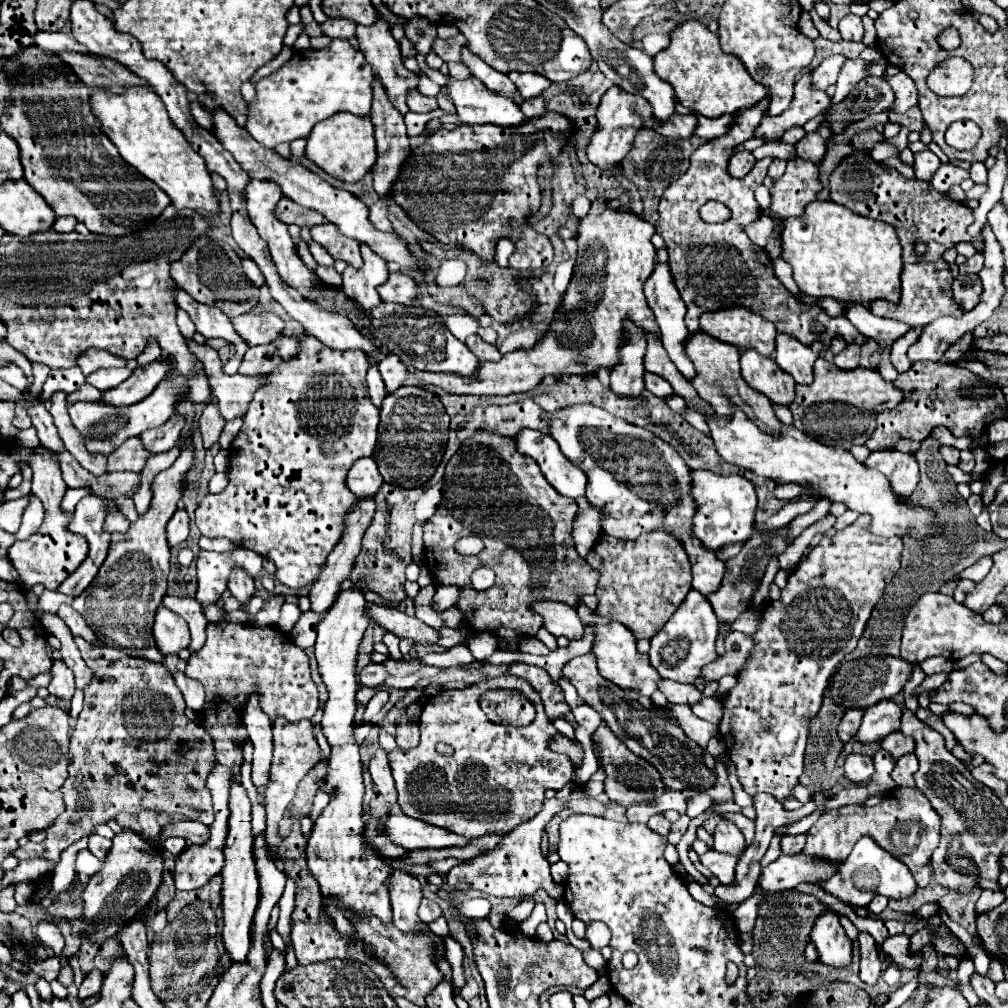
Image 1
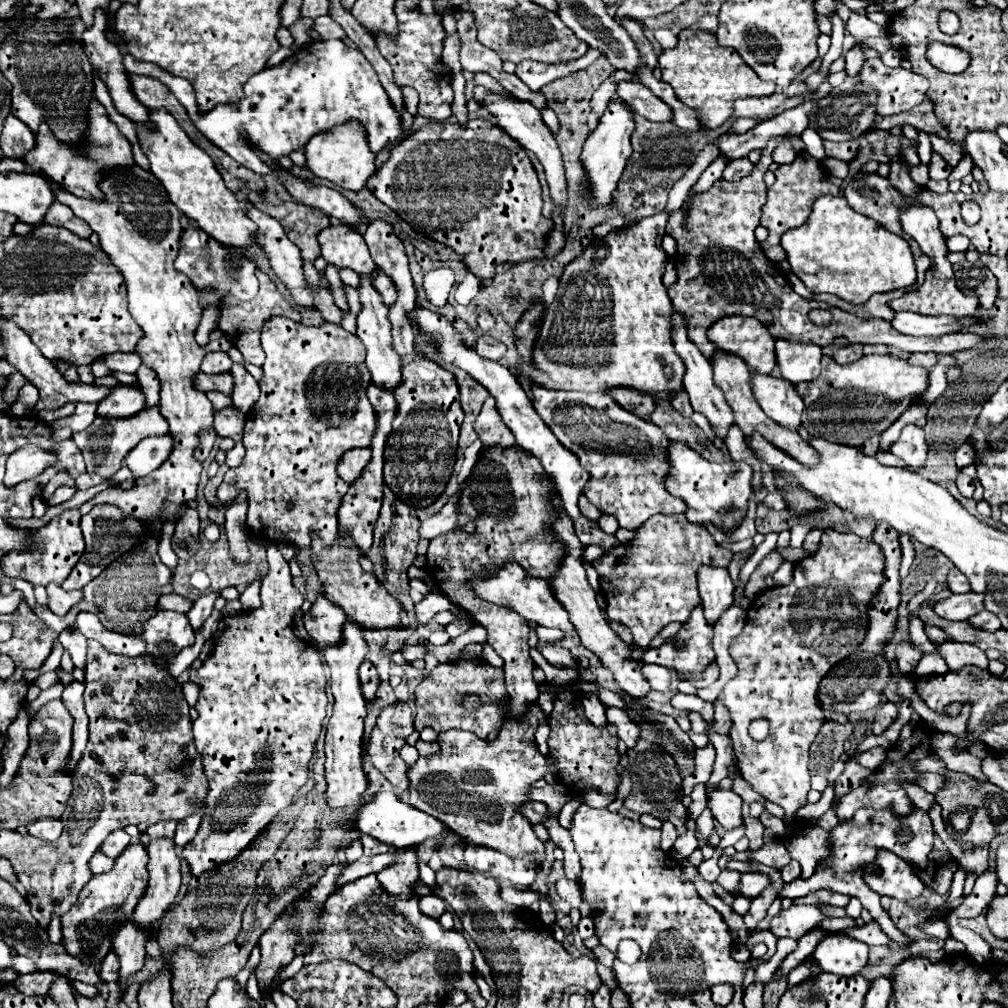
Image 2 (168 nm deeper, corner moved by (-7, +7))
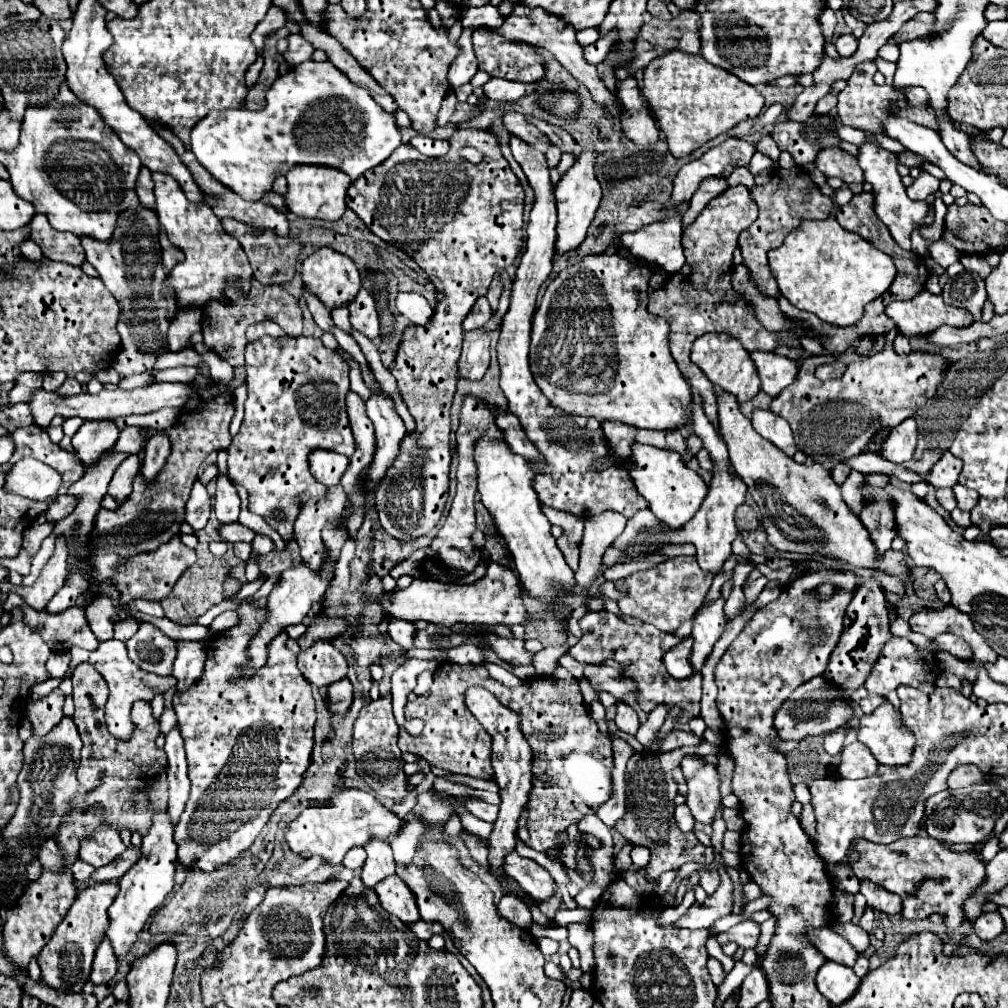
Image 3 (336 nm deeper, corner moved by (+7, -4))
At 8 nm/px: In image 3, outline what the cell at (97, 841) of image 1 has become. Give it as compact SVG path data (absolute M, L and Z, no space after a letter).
M103 827L103 829L97 829L89 839L81 841L79 859L83 859L85 863L99 869L99 867L111 863L125 849L127 847L123 845L123 841L119 839L119 833L115 829Z

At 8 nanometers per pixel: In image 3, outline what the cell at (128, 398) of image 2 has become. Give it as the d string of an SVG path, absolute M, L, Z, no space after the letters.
M115 421L105 423L83 423L73 435L73 447L83 463L93 463L99 455L115 445L119 429Z

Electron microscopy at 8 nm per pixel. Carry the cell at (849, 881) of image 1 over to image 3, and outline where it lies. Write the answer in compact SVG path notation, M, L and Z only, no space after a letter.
M867 879L861 881L861 895L867 899L867 905L875 911L883 911L887 915L895 915L901 911L901 897L899 895L893 895L891 891L885 891L883 887L869 883Z

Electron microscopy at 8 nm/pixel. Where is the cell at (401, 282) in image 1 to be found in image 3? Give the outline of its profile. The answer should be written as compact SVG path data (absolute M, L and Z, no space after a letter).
M361 289L353 299L353 303L349 303L349 311L351 311L351 325L363 335L367 335L371 341L379 343L379 321L371 293Z

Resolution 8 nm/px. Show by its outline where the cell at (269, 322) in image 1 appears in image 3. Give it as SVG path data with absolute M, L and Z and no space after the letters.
M253 277L251 289L248 295L241 295L237 285L227 282L228 286L225 290L226 295L231 300L230 303L222 303L211 301L203 309L203 320L201 323L201 333L203 333L203 343L215 351L219 357L223 357L227 363L231 363L233 367L243 367L243 349L247 345L245 339L245 329L251 323L269 319L279 323L279 327L287 333L287 335L301 335L301 325L303 325L303 317L301 317L301 309L297 305L297 299L291 297L285 289L281 289L279 285L273 287L265 287L263 283L257 283L257 279Z

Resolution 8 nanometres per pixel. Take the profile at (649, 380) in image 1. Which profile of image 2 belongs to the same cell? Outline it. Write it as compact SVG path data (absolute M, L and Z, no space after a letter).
M685 390L677 392L675 396L671 396L671 406L673 406L677 412L683 412L685 418L689 418L689 416L693 414L693 408L691 408L691 404L689 404L689 400L687 400L687 392L685 392Z

